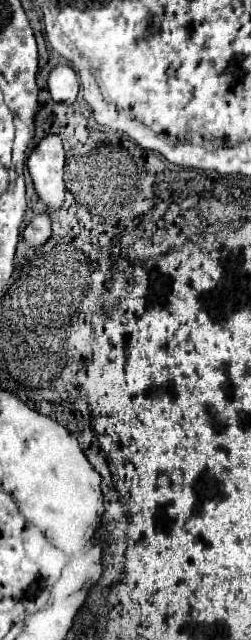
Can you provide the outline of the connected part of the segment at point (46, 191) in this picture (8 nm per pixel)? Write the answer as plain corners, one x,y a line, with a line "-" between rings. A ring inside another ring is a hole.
47,135
29,155
27,167
33,179
35,193
47,207
47,215
63,207
65,189
65,151
57,135

